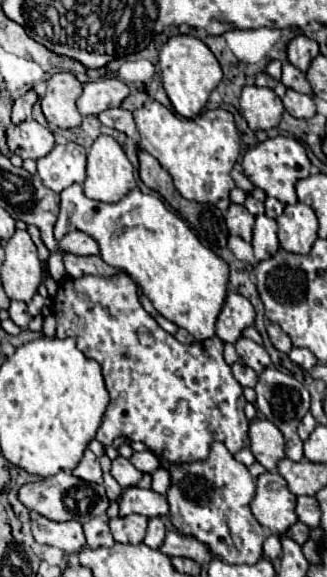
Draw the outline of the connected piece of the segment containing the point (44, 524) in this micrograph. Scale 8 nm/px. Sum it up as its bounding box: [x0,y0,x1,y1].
[31,513,85,553]

